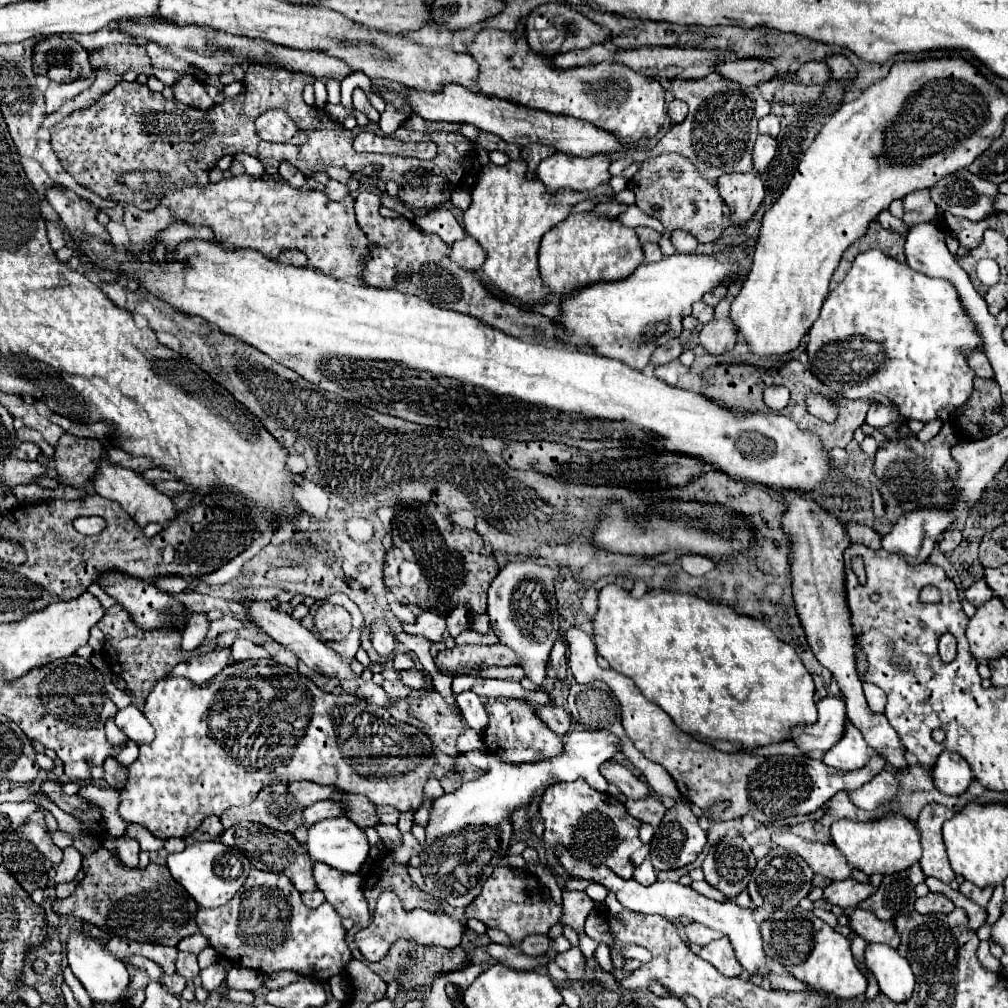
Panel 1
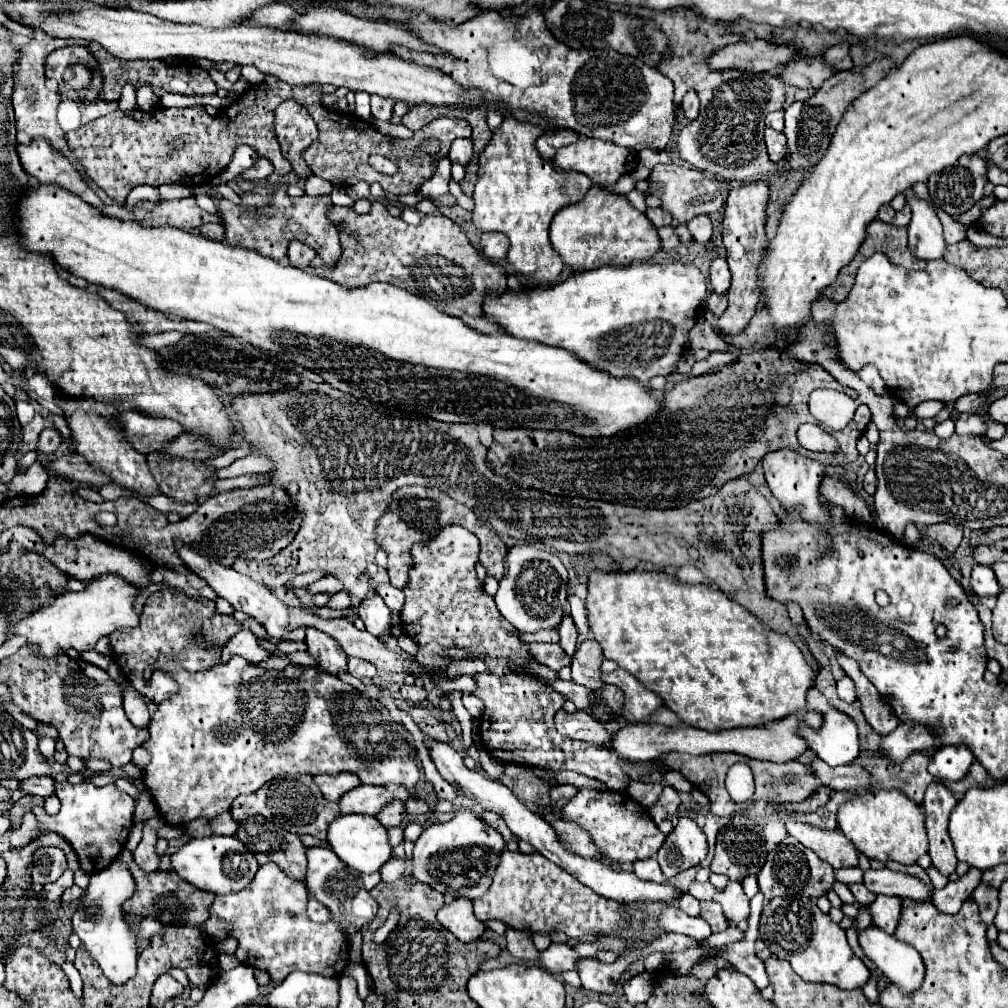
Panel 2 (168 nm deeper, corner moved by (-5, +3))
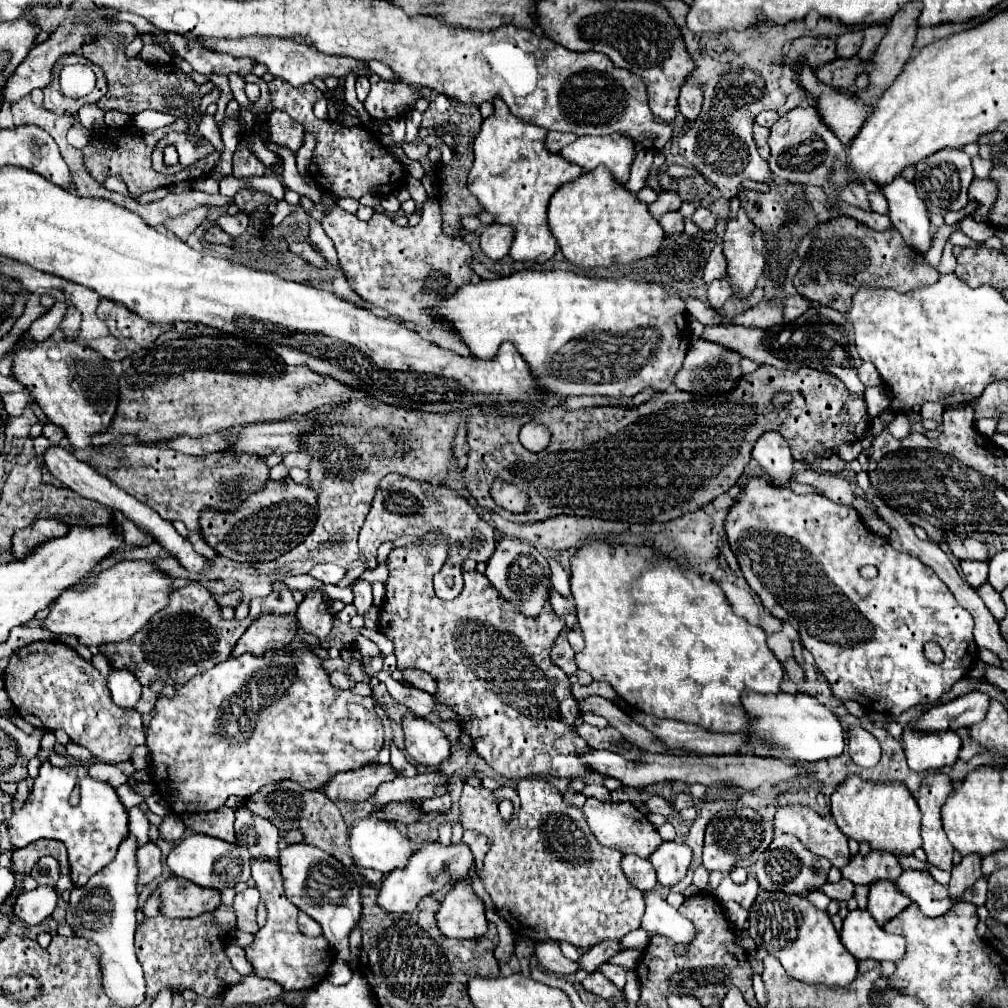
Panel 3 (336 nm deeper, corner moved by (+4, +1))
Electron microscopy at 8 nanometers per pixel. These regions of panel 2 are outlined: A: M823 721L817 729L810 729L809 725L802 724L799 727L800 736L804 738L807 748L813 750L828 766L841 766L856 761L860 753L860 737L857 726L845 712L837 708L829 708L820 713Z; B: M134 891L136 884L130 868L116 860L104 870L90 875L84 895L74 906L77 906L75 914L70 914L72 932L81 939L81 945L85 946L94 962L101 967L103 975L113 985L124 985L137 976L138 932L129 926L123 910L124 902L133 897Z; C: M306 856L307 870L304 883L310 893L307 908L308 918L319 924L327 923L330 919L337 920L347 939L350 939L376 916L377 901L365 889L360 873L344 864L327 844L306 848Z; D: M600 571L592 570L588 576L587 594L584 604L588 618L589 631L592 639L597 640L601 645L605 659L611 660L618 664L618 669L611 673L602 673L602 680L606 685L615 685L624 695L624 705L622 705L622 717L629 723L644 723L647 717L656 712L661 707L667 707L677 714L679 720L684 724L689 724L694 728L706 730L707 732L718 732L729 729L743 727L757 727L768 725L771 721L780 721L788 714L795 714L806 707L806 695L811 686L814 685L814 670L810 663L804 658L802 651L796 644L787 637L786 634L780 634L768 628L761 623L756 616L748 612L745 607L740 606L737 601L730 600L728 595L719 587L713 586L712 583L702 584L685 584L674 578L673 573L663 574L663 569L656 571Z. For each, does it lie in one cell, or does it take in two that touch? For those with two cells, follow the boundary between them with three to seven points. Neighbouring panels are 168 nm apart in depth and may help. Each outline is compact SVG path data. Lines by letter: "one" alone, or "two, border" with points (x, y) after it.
A: one
B: one
C: two, border (310, 897), (315, 897), (320, 901), (328, 909), (332, 918)
D: two, border (618, 668), (621, 667), (628, 671), (650, 689), (660, 699), (663, 706)

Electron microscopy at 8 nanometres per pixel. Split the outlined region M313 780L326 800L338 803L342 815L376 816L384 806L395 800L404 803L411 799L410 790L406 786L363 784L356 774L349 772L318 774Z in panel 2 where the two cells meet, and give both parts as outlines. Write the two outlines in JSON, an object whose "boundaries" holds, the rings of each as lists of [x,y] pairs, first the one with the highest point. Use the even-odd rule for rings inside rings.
{"boundaries":[[[[349,772],[334,775],[318,774],[313,777],[313,780],[323,793],[323,797],[335,803],[341,800],[342,795],[363,785],[363,781],[358,779],[356,774]]],[[[363,784],[342,795],[341,800],[338,800],[338,809],[341,810],[342,815],[358,814],[376,816],[384,806],[395,800],[404,803],[410,799],[410,790],[406,789],[406,786],[403,785]]]]}

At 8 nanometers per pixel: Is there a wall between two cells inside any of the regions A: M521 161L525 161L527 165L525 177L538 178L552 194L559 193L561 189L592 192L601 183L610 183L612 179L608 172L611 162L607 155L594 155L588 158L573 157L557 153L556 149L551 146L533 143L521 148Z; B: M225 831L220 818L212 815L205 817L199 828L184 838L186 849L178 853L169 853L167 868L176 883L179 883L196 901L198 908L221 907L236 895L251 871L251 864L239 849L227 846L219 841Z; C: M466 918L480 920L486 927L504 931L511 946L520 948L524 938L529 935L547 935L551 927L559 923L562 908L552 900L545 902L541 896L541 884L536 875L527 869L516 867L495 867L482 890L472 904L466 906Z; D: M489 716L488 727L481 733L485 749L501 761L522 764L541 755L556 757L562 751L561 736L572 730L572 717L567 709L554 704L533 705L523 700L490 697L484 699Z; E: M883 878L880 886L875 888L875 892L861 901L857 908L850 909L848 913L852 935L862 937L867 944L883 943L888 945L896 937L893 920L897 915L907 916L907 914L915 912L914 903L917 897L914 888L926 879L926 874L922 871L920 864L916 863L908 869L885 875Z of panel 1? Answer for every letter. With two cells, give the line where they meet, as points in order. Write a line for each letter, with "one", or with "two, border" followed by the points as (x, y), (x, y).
A: two, border (556, 152), (547, 156), (535, 168), (535, 177)
B: two, border (218, 840), (198, 841), (187, 846)
C: one
D: two, border (533, 705), (533, 710), (539, 719), (560, 736)
E: two, border (857, 908), (864, 908), (883, 920), (892, 921)

